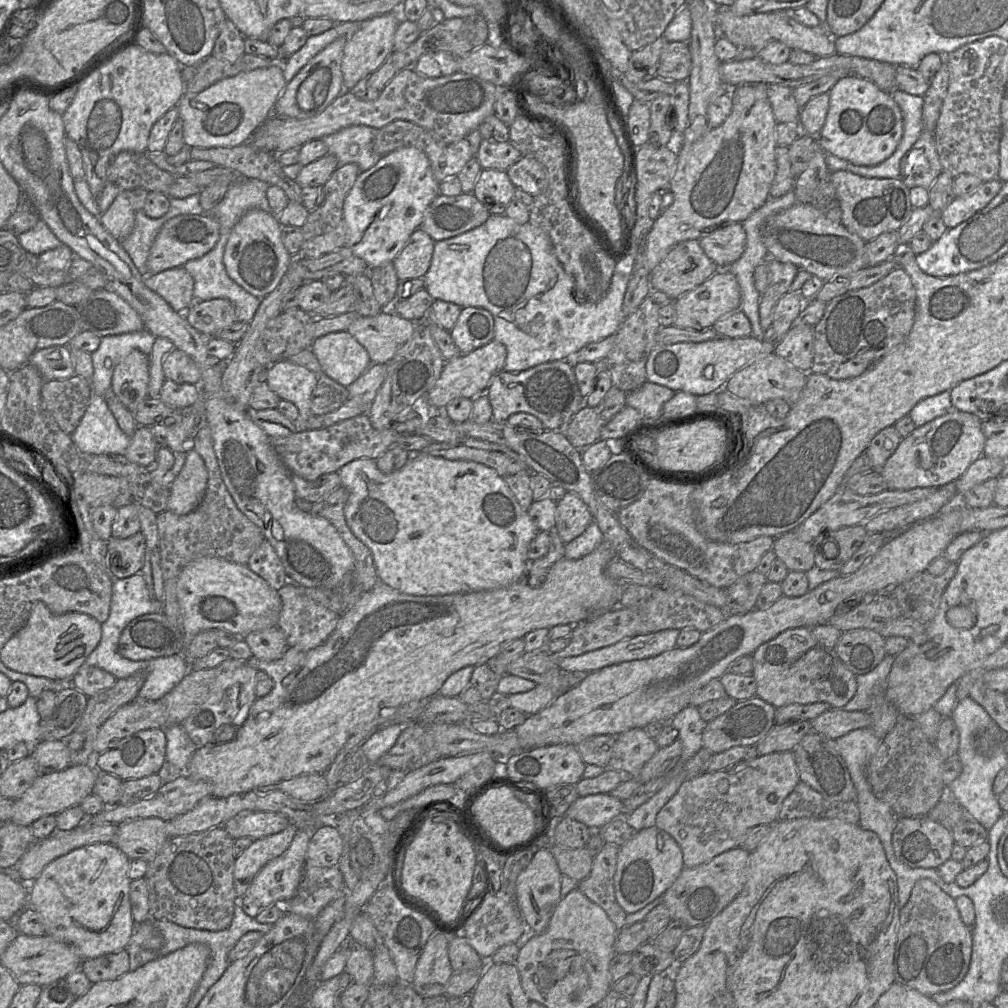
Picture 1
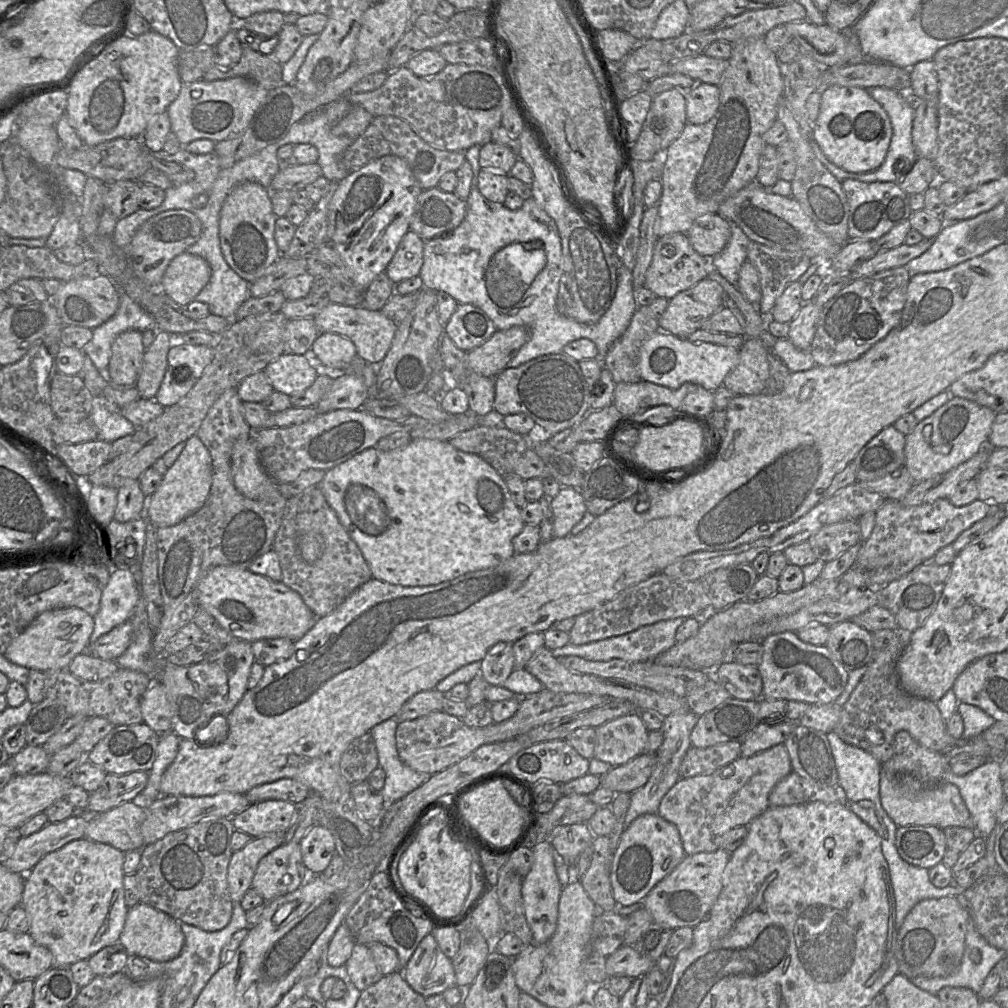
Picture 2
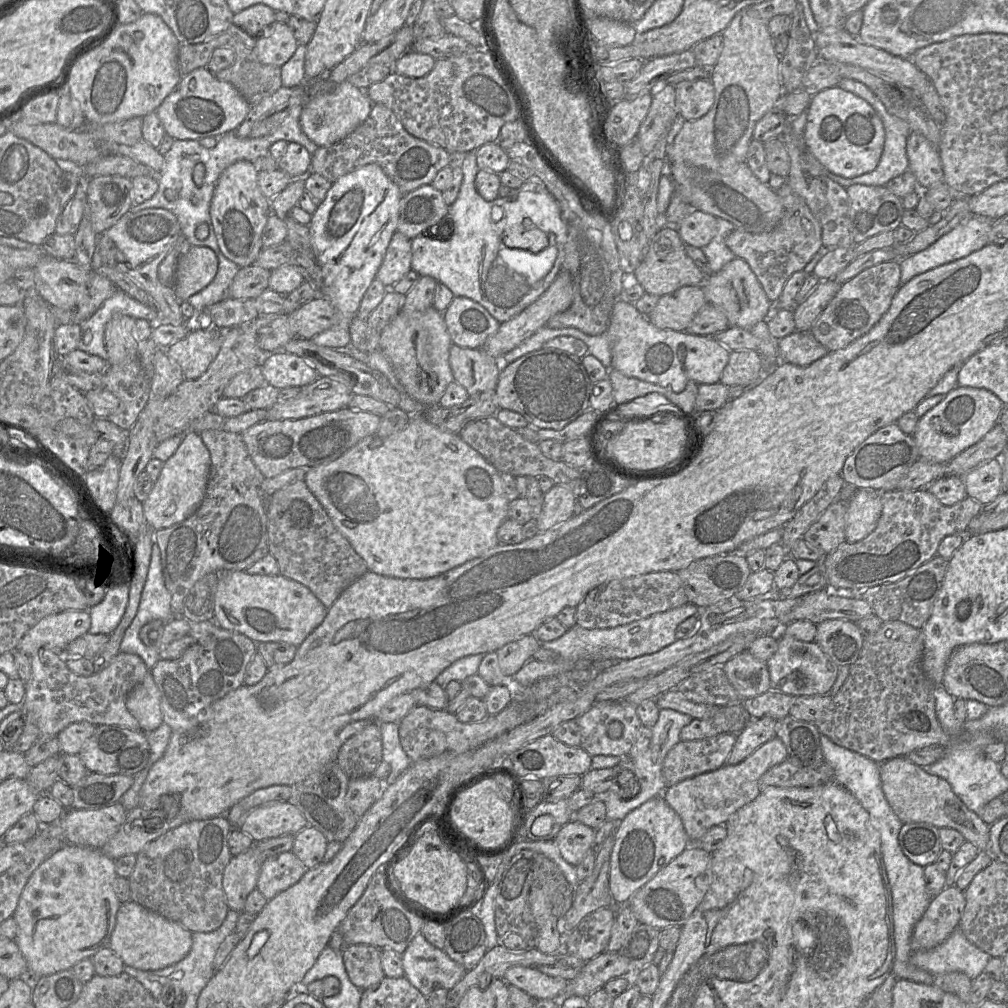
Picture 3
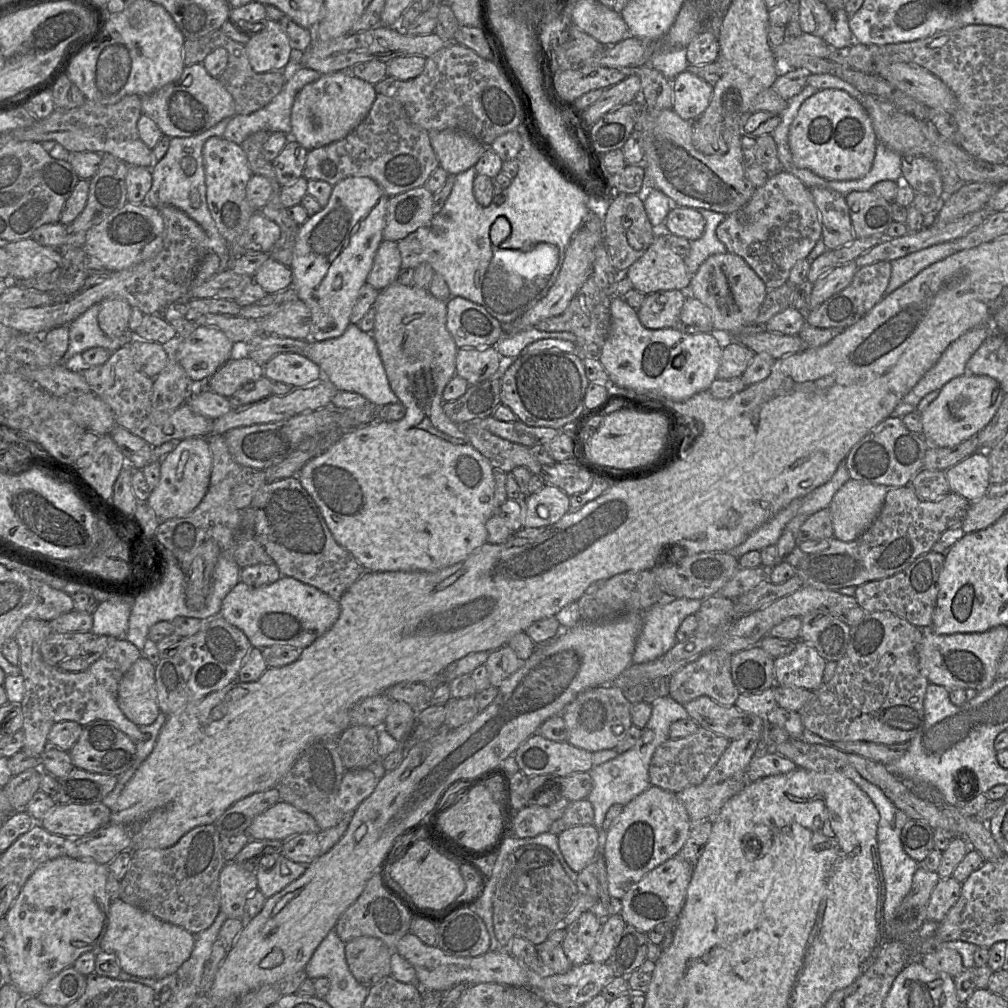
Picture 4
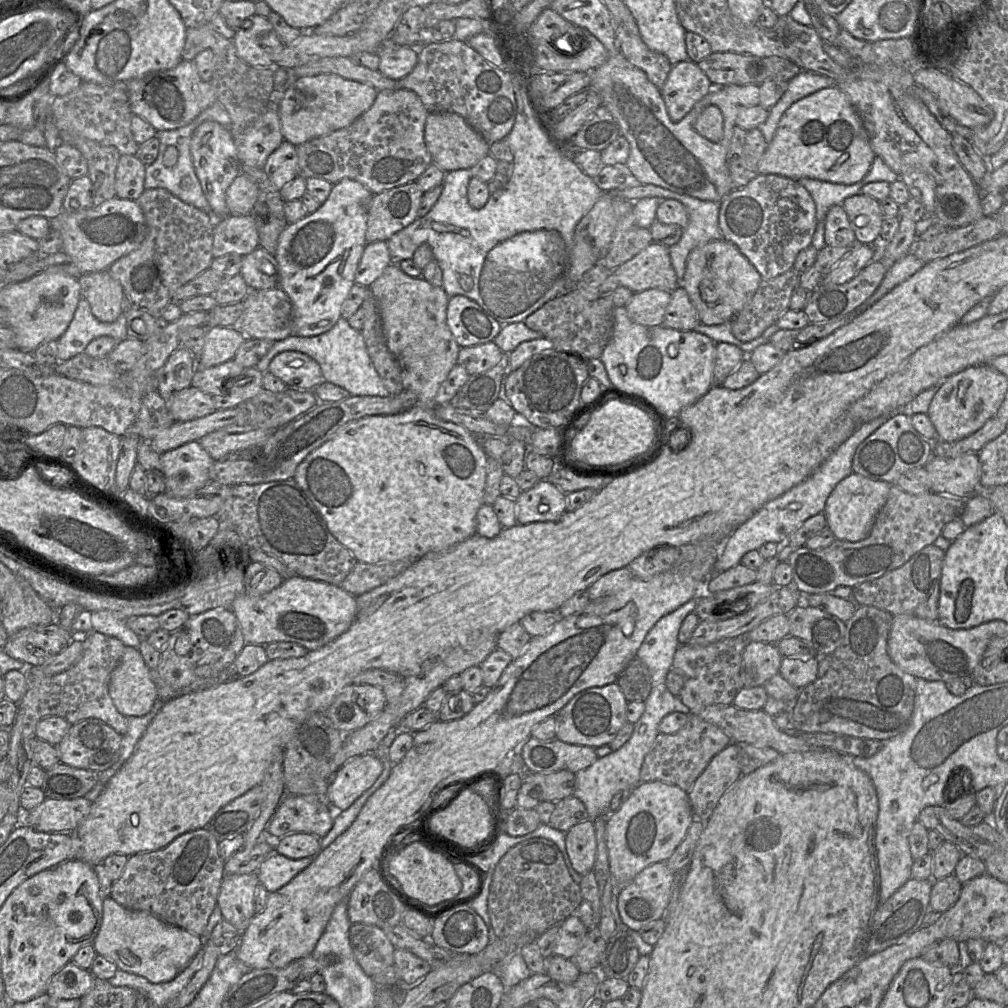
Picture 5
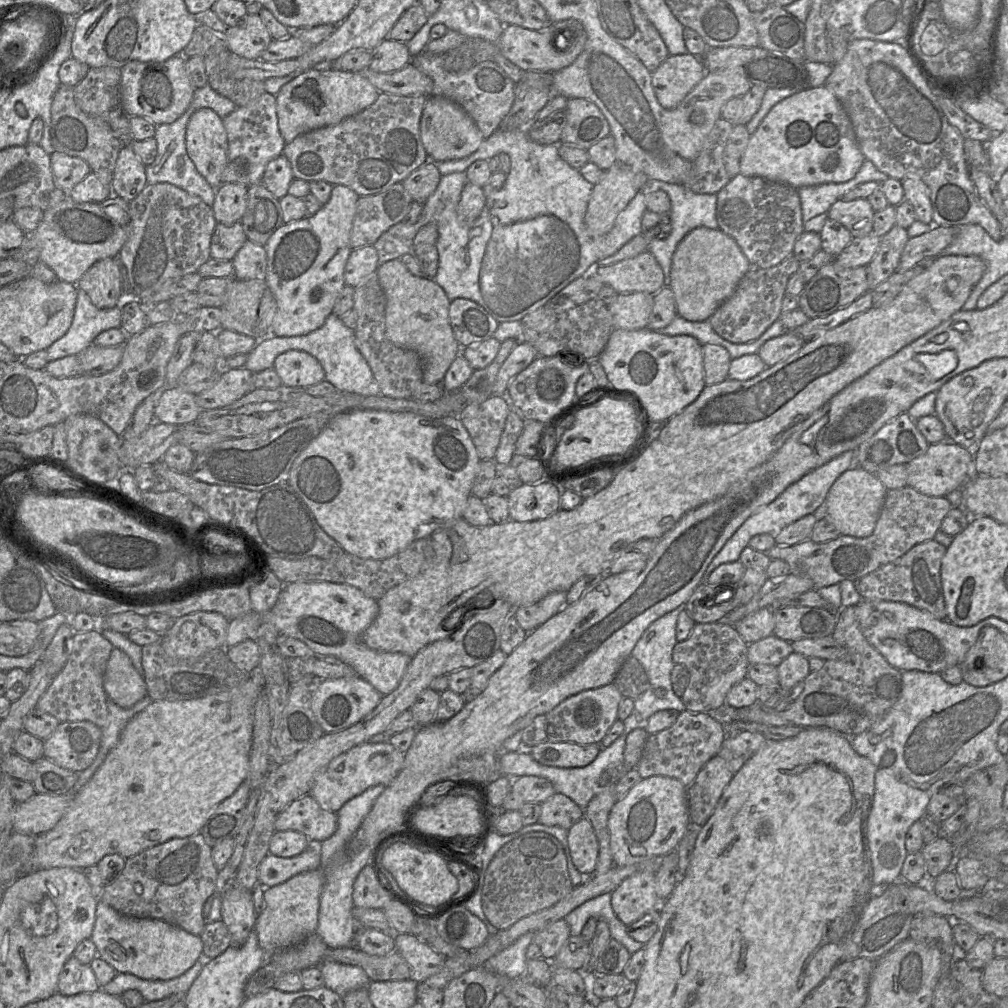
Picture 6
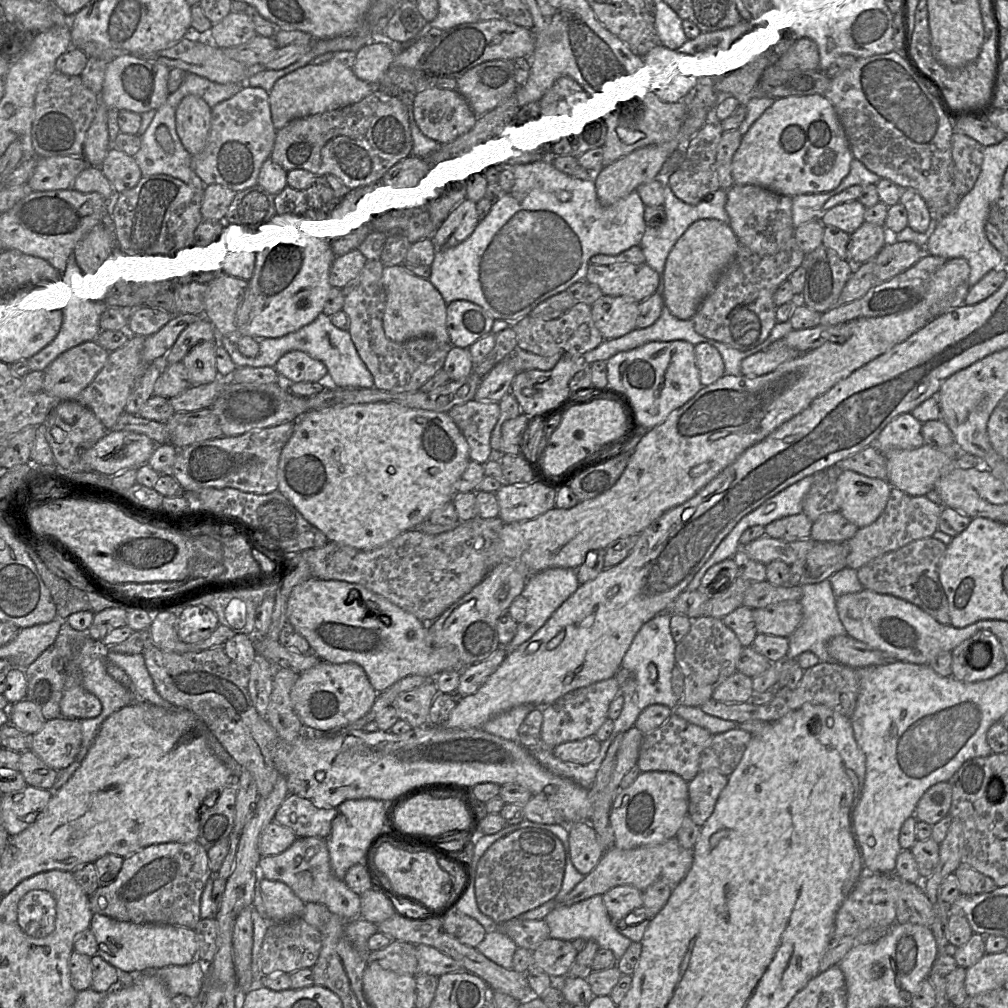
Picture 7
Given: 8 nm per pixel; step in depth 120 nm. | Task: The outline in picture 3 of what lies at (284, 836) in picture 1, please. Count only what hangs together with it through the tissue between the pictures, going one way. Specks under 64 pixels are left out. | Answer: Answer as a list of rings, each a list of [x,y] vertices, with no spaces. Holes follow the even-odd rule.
[[[254,846],[231,857],[222,878],[229,909],[243,911],[247,896],[256,888],[261,863],[262,855]]]

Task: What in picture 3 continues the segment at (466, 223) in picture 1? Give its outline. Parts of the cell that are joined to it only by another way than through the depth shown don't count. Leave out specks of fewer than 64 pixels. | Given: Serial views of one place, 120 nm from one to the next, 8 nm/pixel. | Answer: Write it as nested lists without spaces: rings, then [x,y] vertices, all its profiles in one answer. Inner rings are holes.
[[[432,184],[422,185],[402,196],[397,231],[411,240],[424,235],[431,227],[440,225],[448,212],[449,206],[442,192]]]

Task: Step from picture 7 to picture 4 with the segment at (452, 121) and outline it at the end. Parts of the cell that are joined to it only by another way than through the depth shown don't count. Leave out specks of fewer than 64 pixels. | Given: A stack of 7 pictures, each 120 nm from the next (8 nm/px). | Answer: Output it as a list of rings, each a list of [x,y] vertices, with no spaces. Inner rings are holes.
[[[433,130],[429,132],[429,138],[439,165],[449,175],[457,175],[475,166],[488,148],[459,130]]]

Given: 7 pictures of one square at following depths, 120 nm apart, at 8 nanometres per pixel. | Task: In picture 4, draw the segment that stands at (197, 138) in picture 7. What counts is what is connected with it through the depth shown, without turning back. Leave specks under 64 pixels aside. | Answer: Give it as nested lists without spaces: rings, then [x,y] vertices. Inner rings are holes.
[[[223,137],[208,138],[202,154],[207,206],[219,233],[230,244],[245,231],[251,216],[256,212],[246,195],[246,186],[253,173],[241,146]]]

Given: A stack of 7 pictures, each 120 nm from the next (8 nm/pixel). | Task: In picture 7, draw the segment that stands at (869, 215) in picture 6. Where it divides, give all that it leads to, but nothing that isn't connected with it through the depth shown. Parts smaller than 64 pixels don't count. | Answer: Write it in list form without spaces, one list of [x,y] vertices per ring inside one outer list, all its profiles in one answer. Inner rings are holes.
[[[852,200],[835,205],[822,215],[825,226],[835,226],[849,235],[855,232],[865,221],[866,207],[859,200]]]

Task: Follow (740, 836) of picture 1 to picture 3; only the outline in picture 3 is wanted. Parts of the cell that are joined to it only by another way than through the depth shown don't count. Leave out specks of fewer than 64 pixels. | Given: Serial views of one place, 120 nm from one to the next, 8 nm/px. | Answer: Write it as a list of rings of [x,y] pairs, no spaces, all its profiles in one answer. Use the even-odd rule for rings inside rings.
[[[776,736],[742,762],[735,765],[724,765],[717,770],[685,779],[666,788],[662,795],[669,806],[680,816],[690,838],[690,844],[698,843],[711,827],[725,824],[733,813],[752,802],[761,792],[760,777],[787,758],[786,747]]]

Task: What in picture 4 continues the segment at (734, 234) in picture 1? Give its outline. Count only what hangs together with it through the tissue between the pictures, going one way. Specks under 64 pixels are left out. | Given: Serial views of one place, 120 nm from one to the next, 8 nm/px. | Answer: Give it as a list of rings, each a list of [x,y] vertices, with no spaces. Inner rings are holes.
[[[676,206],[669,211],[664,225],[668,233],[693,241],[703,235],[705,220],[697,209]]]

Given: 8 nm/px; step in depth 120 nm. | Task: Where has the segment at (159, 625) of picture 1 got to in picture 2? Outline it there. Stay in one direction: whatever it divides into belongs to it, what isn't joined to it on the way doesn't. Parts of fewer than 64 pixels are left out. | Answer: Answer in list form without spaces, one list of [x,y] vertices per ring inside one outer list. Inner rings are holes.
[[[129,619],[100,636],[94,643],[89,643],[85,652],[102,660],[116,660],[126,651],[131,641],[132,625]]]

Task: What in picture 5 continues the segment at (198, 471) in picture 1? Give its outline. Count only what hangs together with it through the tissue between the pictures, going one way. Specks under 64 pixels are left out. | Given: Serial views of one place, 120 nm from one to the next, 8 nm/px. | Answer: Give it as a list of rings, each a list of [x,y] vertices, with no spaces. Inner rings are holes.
[[[191,441],[161,454],[164,493],[176,498],[191,496],[210,482],[214,462],[199,441]]]

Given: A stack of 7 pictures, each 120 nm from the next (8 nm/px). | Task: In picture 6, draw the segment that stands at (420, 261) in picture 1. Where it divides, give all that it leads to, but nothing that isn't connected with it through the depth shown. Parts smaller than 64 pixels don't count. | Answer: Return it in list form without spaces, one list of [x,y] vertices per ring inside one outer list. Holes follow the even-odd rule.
[[[373,245],[352,249],[344,268],[345,285],[357,287],[379,267],[378,254]]]

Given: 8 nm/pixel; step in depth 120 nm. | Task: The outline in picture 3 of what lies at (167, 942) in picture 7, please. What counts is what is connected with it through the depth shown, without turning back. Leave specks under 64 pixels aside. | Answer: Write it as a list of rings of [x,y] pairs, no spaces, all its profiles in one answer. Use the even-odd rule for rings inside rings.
[[[132,900],[120,904],[109,948],[126,966],[145,971],[161,970],[185,958],[191,946],[192,933],[182,925]]]

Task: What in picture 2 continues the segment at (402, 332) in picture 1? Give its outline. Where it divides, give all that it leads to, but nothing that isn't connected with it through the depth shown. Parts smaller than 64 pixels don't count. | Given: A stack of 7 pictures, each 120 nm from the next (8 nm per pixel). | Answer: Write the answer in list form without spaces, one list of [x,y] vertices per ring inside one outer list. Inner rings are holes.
[[[330,302],[313,319],[320,334],[335,333],[349,339],[356,348],[357,356],[374,367],[385,358],[396,331],[396,324],[381,311],[371,311],[360,306],[350,307]]]

